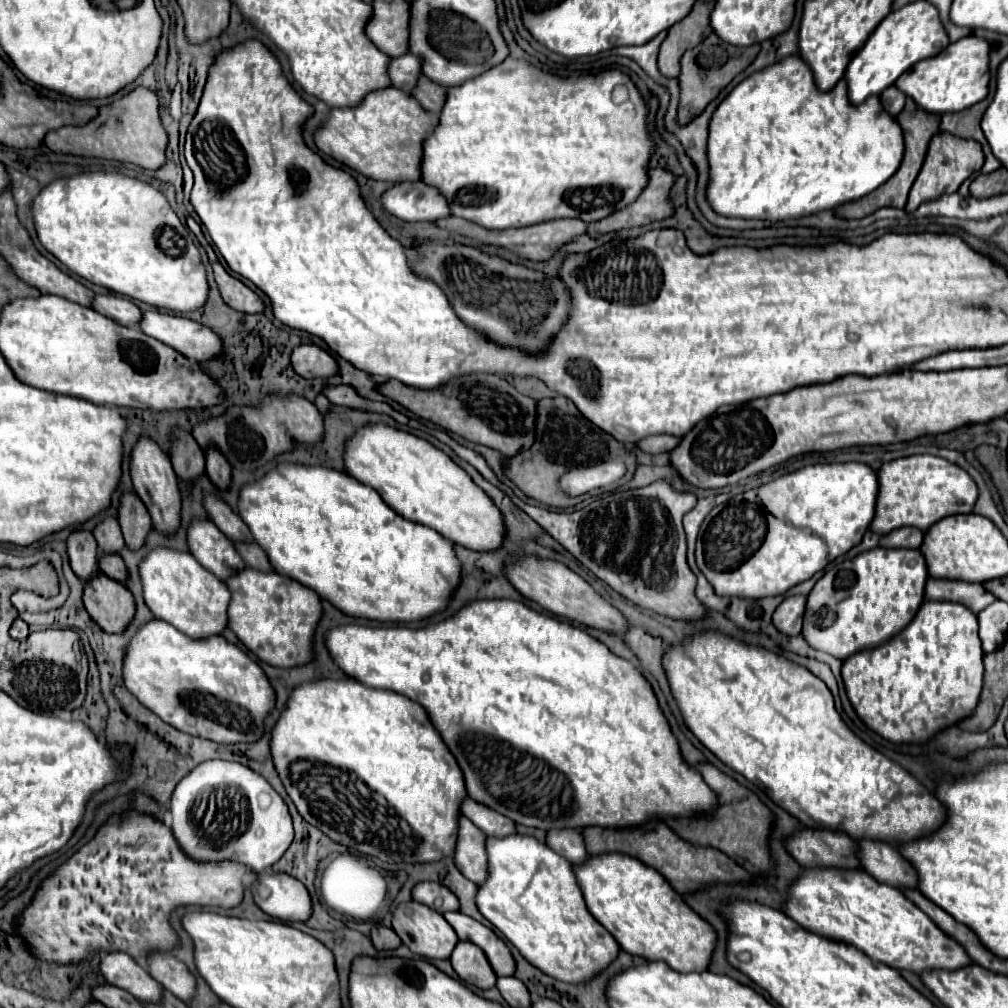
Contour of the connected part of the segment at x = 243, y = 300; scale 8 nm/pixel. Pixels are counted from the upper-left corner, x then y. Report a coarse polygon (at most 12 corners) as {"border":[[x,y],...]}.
{"border":[[198,234],[208,252],[224,302],[244,314],[264,312],[254,290],[222,268],[214,250]]}

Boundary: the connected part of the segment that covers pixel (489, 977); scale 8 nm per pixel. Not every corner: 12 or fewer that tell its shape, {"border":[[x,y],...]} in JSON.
{"border":[[472,942],[452,952],[454,972],[482,990],[494,988],[484,952]]}

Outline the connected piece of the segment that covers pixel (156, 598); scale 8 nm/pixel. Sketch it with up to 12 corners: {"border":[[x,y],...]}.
{"border":[[192,554],[140,564],[152,614],[192,640],[228,628],[230,590]]}

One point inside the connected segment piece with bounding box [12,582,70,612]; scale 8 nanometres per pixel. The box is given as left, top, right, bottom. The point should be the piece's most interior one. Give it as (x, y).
(24, 601)

